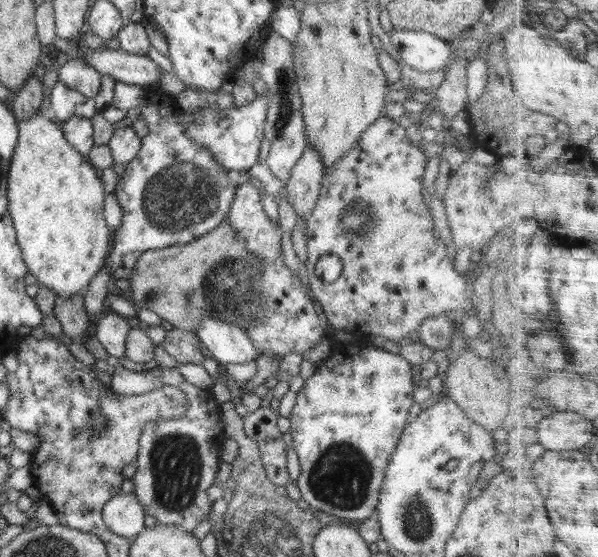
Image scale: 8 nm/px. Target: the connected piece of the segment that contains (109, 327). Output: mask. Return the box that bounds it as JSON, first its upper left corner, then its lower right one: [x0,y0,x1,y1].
[93,312,132,360]

